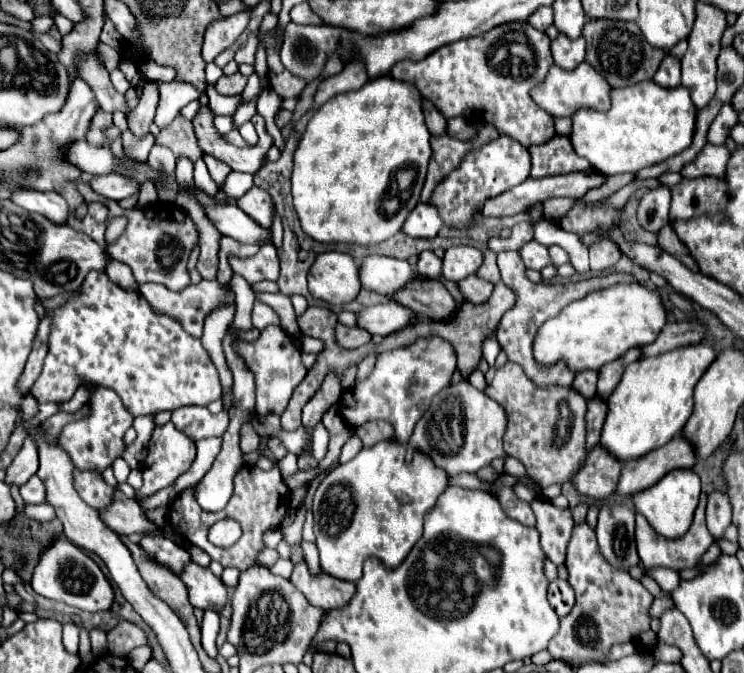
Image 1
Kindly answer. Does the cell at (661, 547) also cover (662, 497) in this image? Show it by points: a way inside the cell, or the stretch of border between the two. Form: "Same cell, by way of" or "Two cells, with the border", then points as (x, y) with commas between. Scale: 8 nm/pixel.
Two cells, with the border (636, 513), (641, 513), (655, 532), (658, 532), (665, 538), (675, 539), (684, 536), (690, 530), (694, 513), (696, 513), (697, 506), (700, 504)

